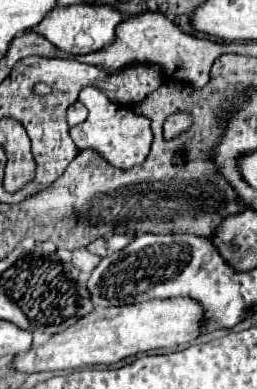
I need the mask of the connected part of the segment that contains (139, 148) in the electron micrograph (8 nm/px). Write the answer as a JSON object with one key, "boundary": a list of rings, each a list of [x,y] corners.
{"boundary":[[[84,87],[80,91],[80,103],[84,103],[88,107],[90,115],[84,123],[78,123],[78,125],[70,127],[70,137],[72,137],[72,141],[76,143],[78,149],[92,147],[100,155],[104,155],[104,159],[110,165],[122,167],[122,169],[144,163],[144,159],[150,151],[150,143],[152,143],[152,129],[150,129],[150,121],[146,117],[134,115],[130,105],[112,103],[96,87]]]}

